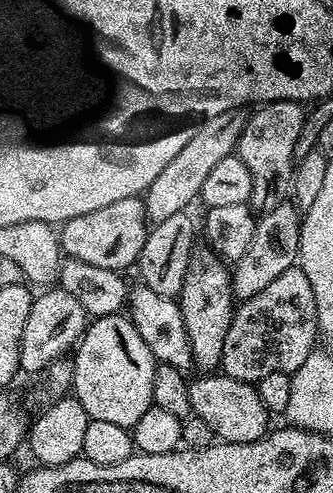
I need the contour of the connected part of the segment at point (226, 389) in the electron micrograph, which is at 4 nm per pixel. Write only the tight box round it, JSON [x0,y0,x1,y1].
[188,372,270,442]

